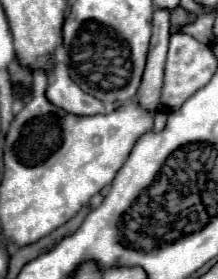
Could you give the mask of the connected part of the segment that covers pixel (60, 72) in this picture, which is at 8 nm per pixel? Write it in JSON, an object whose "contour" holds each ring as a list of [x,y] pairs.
{"contour":[[[56,63],[52,73],[52,83],[46,89],[46,97],[52,105],[62,107],[64,111],[70,111],[72,115],[98,115],[106,113],[102,101],[94,99],[92,95],[86,95],[68,75],[68,69],[64,63]]]}

